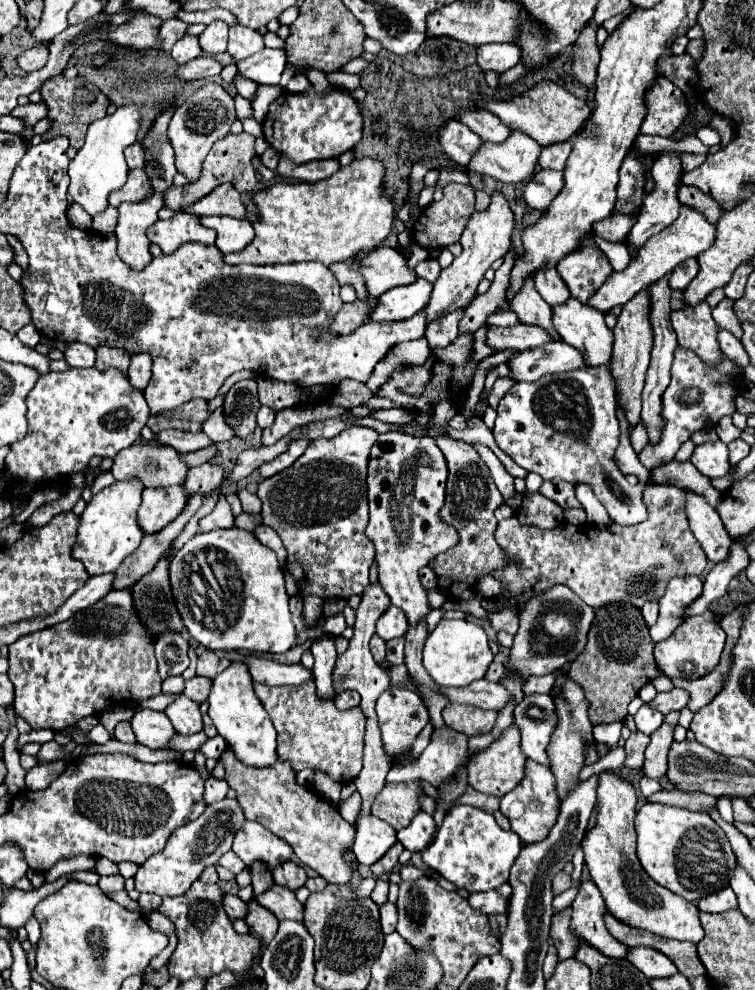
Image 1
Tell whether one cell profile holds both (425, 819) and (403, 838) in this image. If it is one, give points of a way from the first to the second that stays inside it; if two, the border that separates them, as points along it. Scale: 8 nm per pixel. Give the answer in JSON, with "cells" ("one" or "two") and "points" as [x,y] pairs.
{"cells":"one","points":[[417,824]]}

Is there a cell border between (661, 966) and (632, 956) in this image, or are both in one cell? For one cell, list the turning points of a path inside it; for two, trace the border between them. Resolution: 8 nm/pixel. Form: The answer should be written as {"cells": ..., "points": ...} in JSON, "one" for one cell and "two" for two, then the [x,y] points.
{"cells":"one","points":[[659,968]]}

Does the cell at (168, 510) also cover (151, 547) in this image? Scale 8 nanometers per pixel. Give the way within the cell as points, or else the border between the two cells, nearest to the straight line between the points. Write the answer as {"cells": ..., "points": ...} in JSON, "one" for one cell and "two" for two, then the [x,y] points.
{"cells":"two","points":[[145,535],[161,532],[168,524],[171,524],[182,513],[188,500]]}

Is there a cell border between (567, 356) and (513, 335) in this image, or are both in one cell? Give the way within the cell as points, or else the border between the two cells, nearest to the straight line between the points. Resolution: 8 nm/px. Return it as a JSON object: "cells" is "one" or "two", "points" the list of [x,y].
{"cells":"two","points":[[517,351],[526,351],[528,348],[538,347],[542,344],[547,344],[553,341]]}

